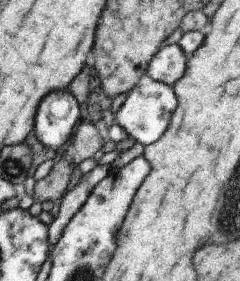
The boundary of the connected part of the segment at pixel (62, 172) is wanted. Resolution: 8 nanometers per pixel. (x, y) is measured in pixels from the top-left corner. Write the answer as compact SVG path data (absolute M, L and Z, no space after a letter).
M65 156L56 157L49 174L35 182L32 197L34 201L39 203L45 201L54 202L61 198L67 192L67 183L75 168L76 166Z

